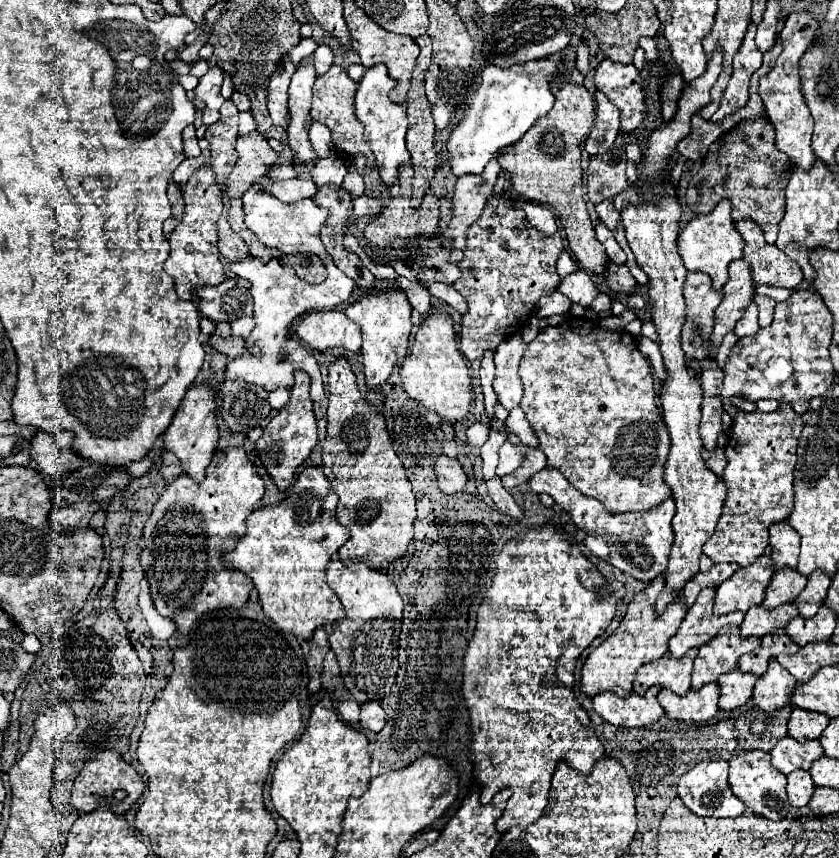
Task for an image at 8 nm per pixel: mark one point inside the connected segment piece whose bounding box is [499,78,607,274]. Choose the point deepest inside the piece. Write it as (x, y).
(545, 166)

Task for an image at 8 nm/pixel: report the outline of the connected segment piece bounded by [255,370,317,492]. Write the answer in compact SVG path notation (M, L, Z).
M297 370L287 406L279 410L279 414L263 430L263 436L255 442L257 456L261 458L265 470L273 478L279 492L285 492L287 488L291 488L291 484L295 482L295 470L309 458L315 444L317 444L317 424L313 416L313 402L309 398L309 376Z

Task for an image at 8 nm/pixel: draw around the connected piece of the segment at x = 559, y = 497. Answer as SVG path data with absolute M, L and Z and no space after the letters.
M543 468L539 470L531 480L529 486L537 494L549 494L565 512L571 514L577 528L581 528L587 534L605 534L611 542L611 564L623 572L629 572L633 578L651 582L667 568L669 550L673 544L673 530L671 520L675 516L675 502L669 498L661 506L649 510L649 512L625 512L625 514L609 514L603 504L595 498L583 496L579 490L575 490L567 478L557 468Z

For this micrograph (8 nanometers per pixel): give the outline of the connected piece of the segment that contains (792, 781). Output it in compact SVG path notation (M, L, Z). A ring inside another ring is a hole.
M795 770L787 776L787 796L793 808L803 808L809 804L809 798L813 796L815 784L805 770Z

